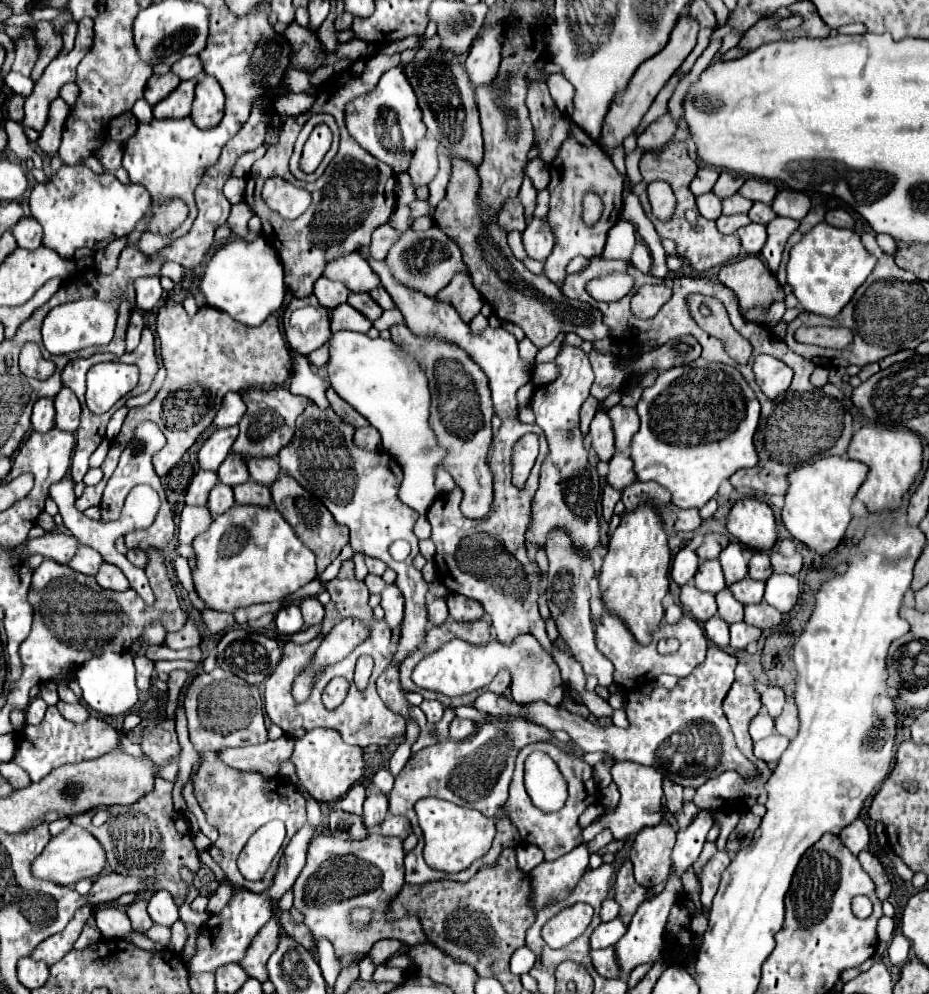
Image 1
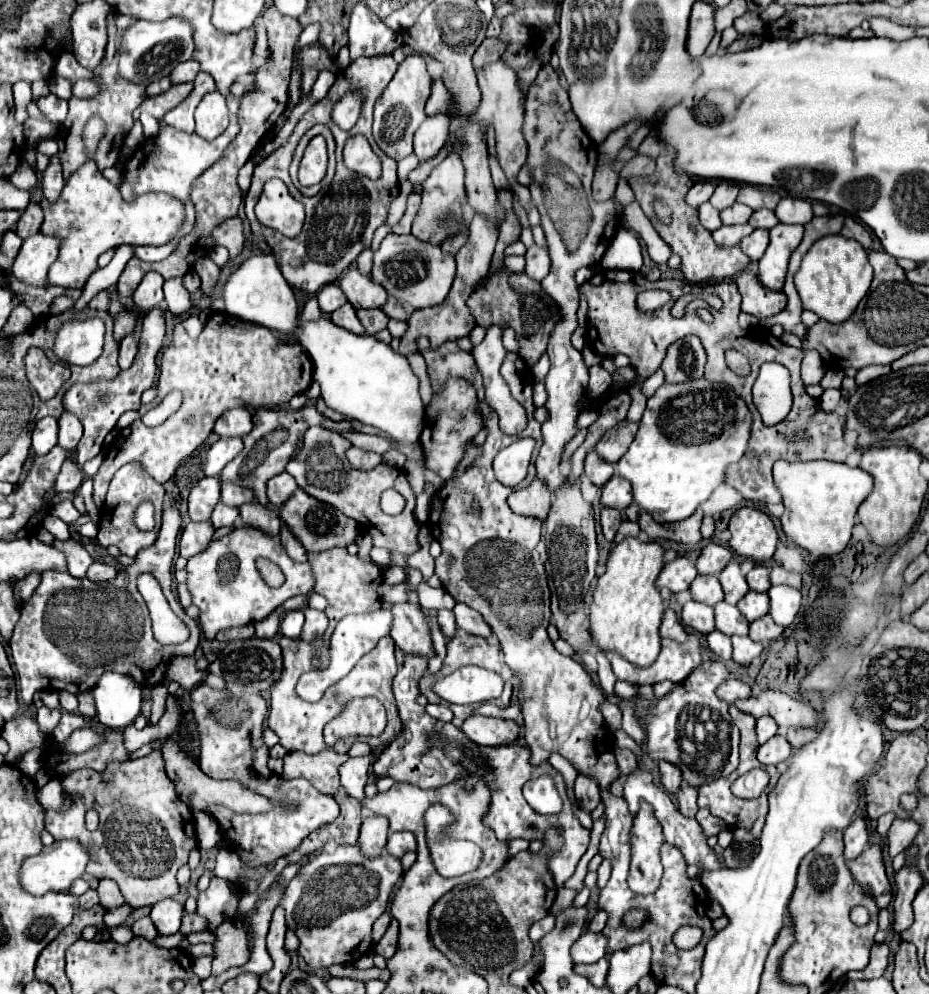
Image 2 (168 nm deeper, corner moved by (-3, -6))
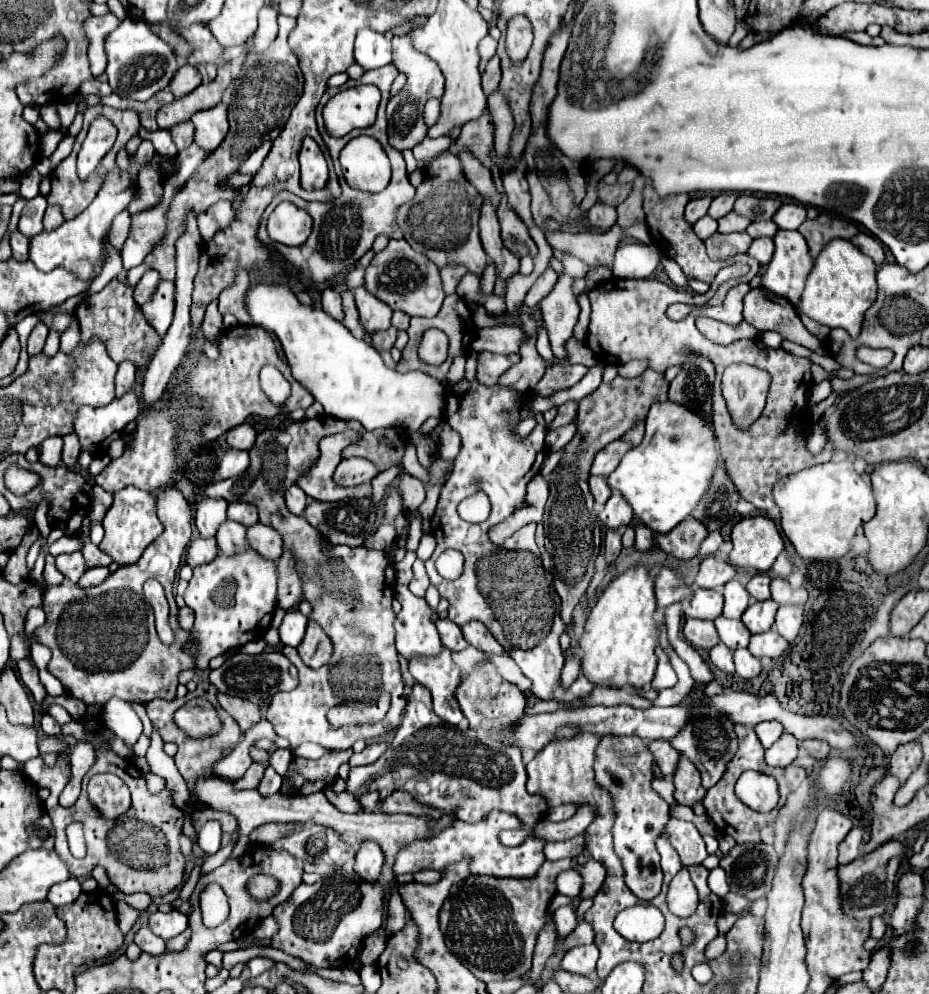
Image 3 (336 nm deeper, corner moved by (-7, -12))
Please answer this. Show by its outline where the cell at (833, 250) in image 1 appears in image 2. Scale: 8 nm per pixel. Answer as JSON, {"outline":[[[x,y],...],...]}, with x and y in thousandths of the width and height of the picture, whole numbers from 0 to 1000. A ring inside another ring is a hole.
{"outline":[[[906,235],[885,237],[863,260],[863,268],[855,276],[857,292],[863,300],[865,312],[878,314],[889,324],[909,324],[917,318],[924,304],[932,298],[939,284],[939,270],[934,264],[934,254],[921,243]]]}

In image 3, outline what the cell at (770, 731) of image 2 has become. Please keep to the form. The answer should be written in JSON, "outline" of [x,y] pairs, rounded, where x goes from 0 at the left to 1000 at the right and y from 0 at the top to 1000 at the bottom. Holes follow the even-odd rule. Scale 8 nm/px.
{"outline":[[[835,724],[818,726],[818,728],[812,730],[812,734],[814,734],[814,738],[816,738],[816,742],[818,742],[818,746],[820,746],[822,753],[829,753],[833,748],[833,744],[837,744],[842,740],[842,736],[844,736],[842,728],[835,726]]]}

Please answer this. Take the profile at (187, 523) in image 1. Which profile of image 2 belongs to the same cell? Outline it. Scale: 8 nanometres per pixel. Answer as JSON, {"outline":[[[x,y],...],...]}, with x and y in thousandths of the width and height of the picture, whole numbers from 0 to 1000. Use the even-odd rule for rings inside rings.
{"outline":[[[202,525],[196,533],[196,539],[194,539],[194,559],[198,561],[205,561],[213,555],[217,555],[226,541],[230,537],[230,529],[226,525]]]}

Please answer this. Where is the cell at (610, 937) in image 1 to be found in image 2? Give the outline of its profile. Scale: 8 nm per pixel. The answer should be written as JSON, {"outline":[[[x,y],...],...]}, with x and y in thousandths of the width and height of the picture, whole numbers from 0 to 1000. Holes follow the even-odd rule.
{"outline":[[[629,938],[622,946],[622,950],[618,950],[618,968],[626,968],[626,970],[639,970],[646,964],[652,962],[652,954],[654,954],[654,944],[648,938]]]}

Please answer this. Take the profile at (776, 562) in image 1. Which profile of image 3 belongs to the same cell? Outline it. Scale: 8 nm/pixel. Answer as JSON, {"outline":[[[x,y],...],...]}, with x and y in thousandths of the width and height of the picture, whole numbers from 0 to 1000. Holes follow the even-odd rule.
{"outline":[[[831,581],[829,594],[831,594],[831,604],[840,610],[859,610],[870,604],[870,596],[865,592],[855,594],[844,581]]]}

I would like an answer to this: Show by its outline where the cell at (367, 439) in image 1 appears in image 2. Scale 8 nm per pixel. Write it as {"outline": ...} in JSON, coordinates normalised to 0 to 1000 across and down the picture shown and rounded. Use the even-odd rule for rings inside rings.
{"outline":[[[379,449],[372,455],[372,461],[377,463],[377,467],[381,467],[383,471],[390,471],[390,473],[398,473],[398,471],[403,471],[411,465],[409,457],[396,455],[396,453],[390,453],[390,451],[383,451],[383,449]]]}

